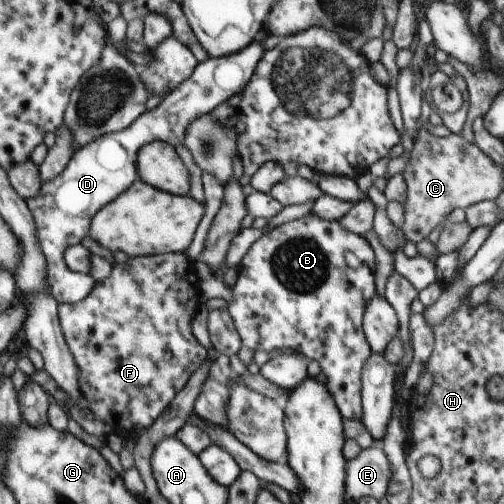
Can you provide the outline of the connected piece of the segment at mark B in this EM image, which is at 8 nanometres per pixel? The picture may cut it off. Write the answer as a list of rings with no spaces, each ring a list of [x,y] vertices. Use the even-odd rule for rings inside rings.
[[[309,213],[306,216],[294,219],[279,226],[272,228],[265,234],[262,234],[251,246],[249,246],[247,252],[237,264],[236,282],[232,286],[233,300],[227,305],[226,309],[228,315],[232,318],[234,327],[240,336],[240,343],[251,350],[265,350],[267,352],[271,350],[277,350],[280,348],[289,348],[289,350],[295,353],[300,353],[307,361],[315,360],[320,366],[320,371],[327,376],[327,380],[323,383],[330,392],[332,400],[335,400],[336,407],[342,412],[344,417],[353,420],[361,420],[362,416],[362,403],[361,403],[361,374],[363,372],[363,366],[366,364],[366,360],[371,355],[370,345],[367,344],[366,338],[363,338],[362,331],[362,316],[368,306],[368,303],[373,296],[373,270],[374,265],[374,252],[371,246],[367,242],[365,236],[353,234],[345,230],[338,220],[325,220],[313,213]],[[351,254],[359,260],[359,268],[349,268],[347,262],[345,262],[345,256]]]

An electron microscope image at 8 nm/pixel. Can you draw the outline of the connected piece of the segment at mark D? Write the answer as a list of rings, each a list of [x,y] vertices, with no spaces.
[[[262,28],[252,43],[239,52],[198,62],[193,74],[164,96],[155,108],[140,114],[126,129],[102,134],[73,151],[65,168],[55,178],[42,182],[39,190],[26,198],[37,229],[38,247],[45,257],[46,287],[58,303],[79,303],[96,283],[89,274],[69,270],[64,252],[67,247],[79,245],[88,236],[93,214],[119,196],[137,178],[136,156],[139,150],[156,140],[172,146],[181,145],[192,121],[213,111],[230,96],[237,95],[250,82],[254,68],[265,54],[259,45],[265,36],[266,31]]]

